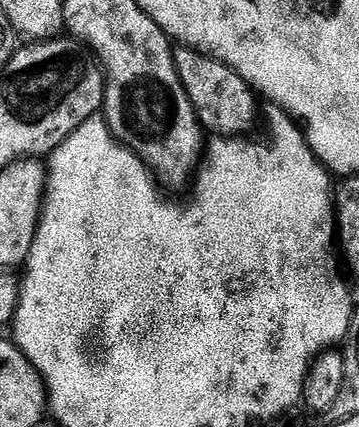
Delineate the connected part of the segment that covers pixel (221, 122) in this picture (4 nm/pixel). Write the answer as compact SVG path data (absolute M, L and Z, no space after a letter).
M178 44L173 50L173 58L175 59L175 67L179 71L179 79L183 83L183 91L187 91L187 99L191 99L191 103L195 107L197 112L197 120L201 122L202 126L206 130L217 129L213 131L218 131L227 135L241 135L247 130L253 123L253 120L257 117L257 100L259 100L258 94L255 92L252 85L248 85L247 82L243 79L243 75L239 75L235 70L232 69L229 65L225 65L219 60L218 57L210 57L207 53L202 53L199 49L193 49L190 45Z

